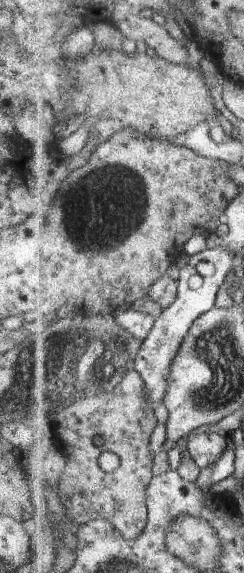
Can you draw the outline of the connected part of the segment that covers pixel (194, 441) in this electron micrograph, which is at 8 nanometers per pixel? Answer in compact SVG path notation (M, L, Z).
M201 433L187 438L187 451L199 468L217 464L221 455L228 449L228 437L213 433Z

